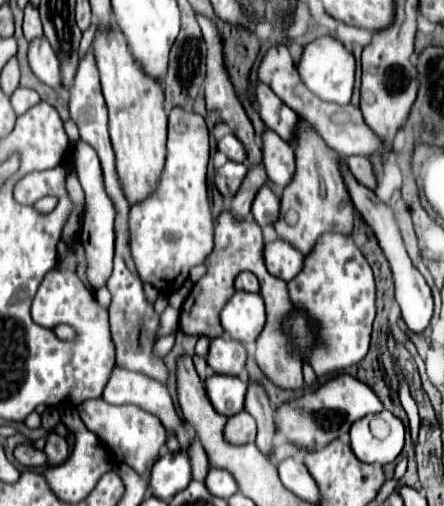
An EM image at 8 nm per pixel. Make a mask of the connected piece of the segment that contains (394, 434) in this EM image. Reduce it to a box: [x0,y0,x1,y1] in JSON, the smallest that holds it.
[350,412,404,464]

